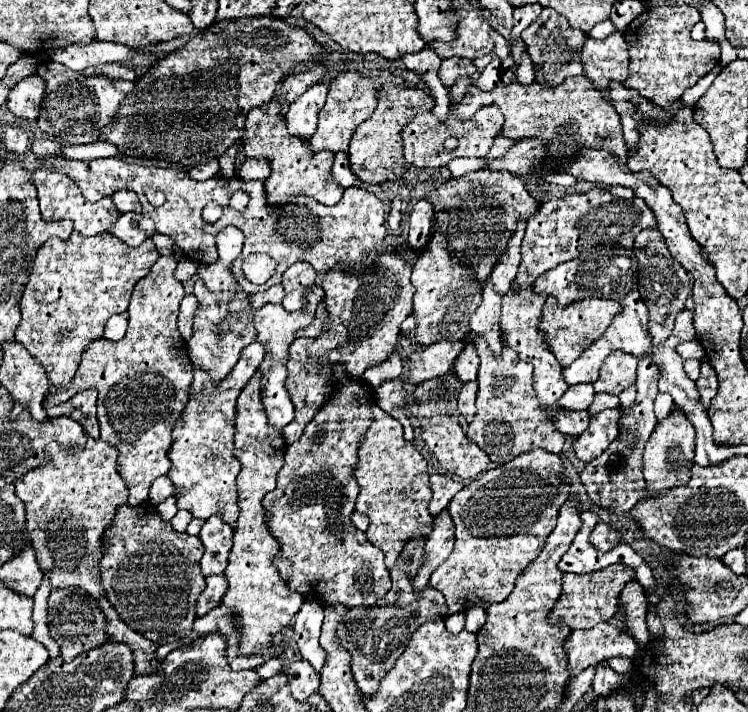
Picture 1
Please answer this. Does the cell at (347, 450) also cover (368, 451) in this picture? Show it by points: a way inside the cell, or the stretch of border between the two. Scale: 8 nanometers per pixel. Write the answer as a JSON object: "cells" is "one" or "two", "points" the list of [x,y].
{"cells":"two","points":[[356,505],[359,485],[354,477],[354,469],[358,462],[358,447],[360,446],[360,439],[372,424],[371,408],[375,404]]}

